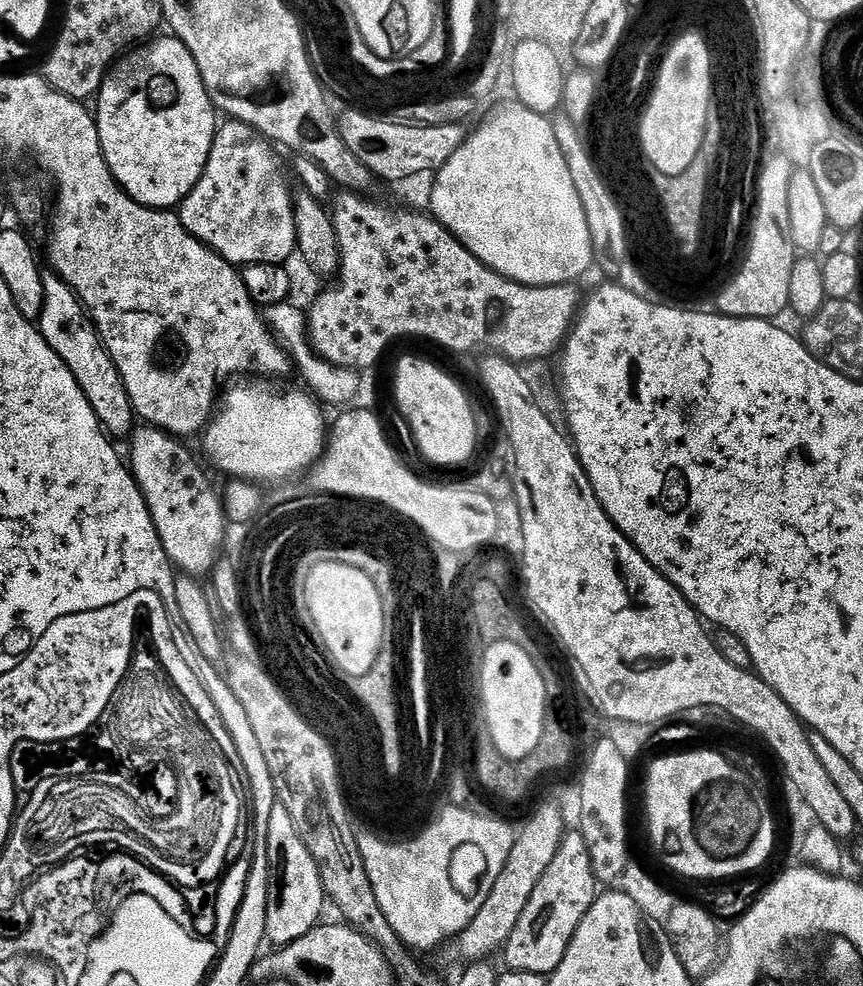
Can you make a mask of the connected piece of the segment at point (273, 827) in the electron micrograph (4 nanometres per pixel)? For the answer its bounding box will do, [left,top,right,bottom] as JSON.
[266,802,326,946]

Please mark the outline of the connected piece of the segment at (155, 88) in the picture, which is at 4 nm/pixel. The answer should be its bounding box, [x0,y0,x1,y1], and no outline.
[94,38,218,210]

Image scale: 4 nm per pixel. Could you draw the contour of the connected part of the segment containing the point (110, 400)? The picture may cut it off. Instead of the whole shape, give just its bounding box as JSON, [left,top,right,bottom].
[38,270,138,437]

